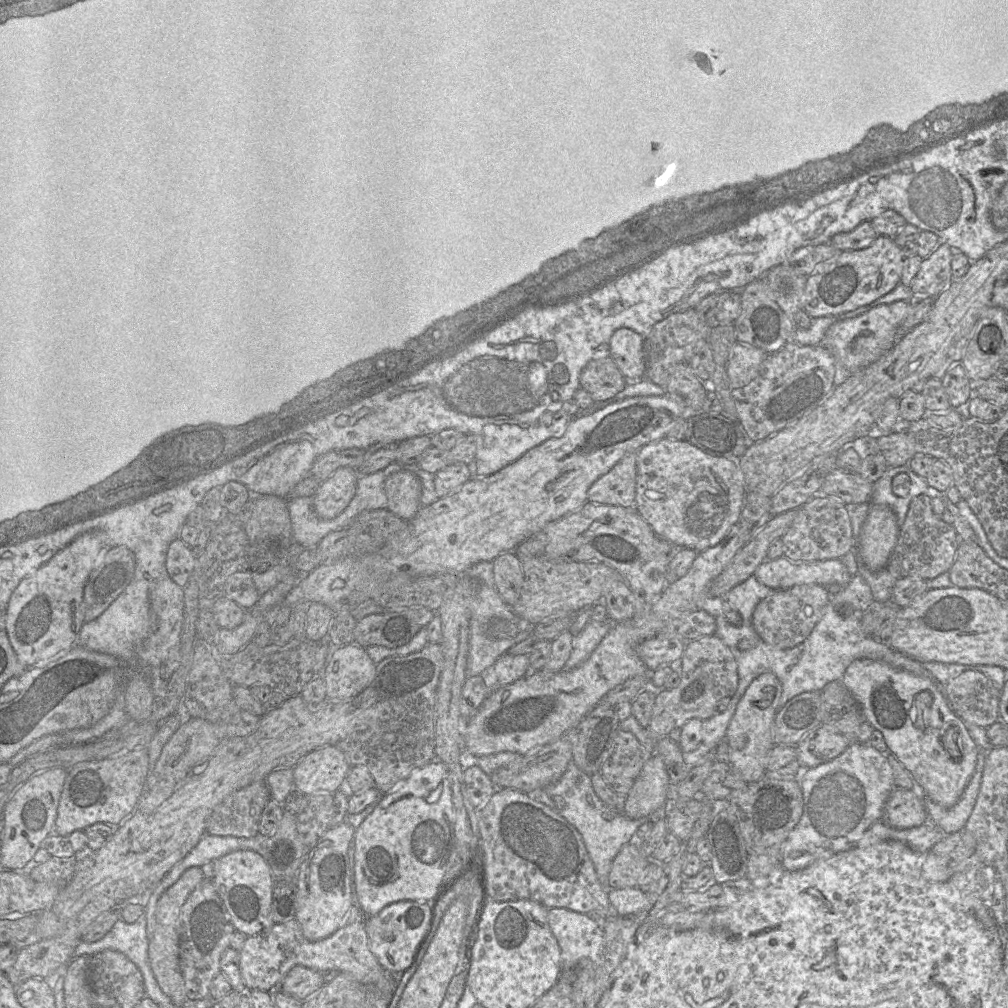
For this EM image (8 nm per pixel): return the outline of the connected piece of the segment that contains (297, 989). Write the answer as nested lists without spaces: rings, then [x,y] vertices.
[[[297,965],[287,973],[279,985],[279,990],[304,1001],[323,985],[324,981],[319,971]]]

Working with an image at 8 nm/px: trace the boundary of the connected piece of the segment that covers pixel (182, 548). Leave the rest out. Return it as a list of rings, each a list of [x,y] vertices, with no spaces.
[[[181,538],[174,540],[169,549],[166,559],[168,574],[172,580],[181,587],[185,587],[194,572],[196,556],[193,548]]]

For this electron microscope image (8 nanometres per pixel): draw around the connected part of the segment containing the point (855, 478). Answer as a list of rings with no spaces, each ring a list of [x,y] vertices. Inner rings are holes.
[[[835,468],[825,478],[820,493],[839,499],[845,505],[870,502],[873,484],[857,473]]]

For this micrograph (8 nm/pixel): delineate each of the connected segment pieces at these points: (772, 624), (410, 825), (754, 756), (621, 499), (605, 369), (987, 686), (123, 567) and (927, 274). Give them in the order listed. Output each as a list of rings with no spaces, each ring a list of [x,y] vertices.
[[[818,584],[798,585],[789,589],[776,589],[761,600],[752,615],[752,625],[757,635],[777,649],[790,649],[802,643],[824,615],[829,603],[827,589]]]
[[[439,760],[414,769],[394,790],[382,794],[354,835],[356,897],[362,911],[375,916],[394,902],[438,898],[448,882],[454,825],[449,771]]]
[[[775,674],[759,675],[746,689],[727,728],[725,741],[730,748],[731,769],[748,783],[758,781],[765,774],[766,756],[774,745],[773,724],[781,694],[782,684]]]
[[[637,452],[626,454],[588,490],[588,500],[596,504],[636,508]]]
[[[610,355],[591,360],[580,374],[580,388],[587,391],[597,404],[611,400],[627,385]]]
[[[964,671],[943,690],[951,709],[965,724],[987,728],[999,720],[1002,691],[983,673]]]
[[[125,546],[111,547],[92,571],[84,588],[85,622],[98,618],[132,581],[136,556]]]
[[[942,243],[929,257],[922,260],[920,269],[910,285],[913,297],[937,297],[950,285],[952,256],[951,247]]]

